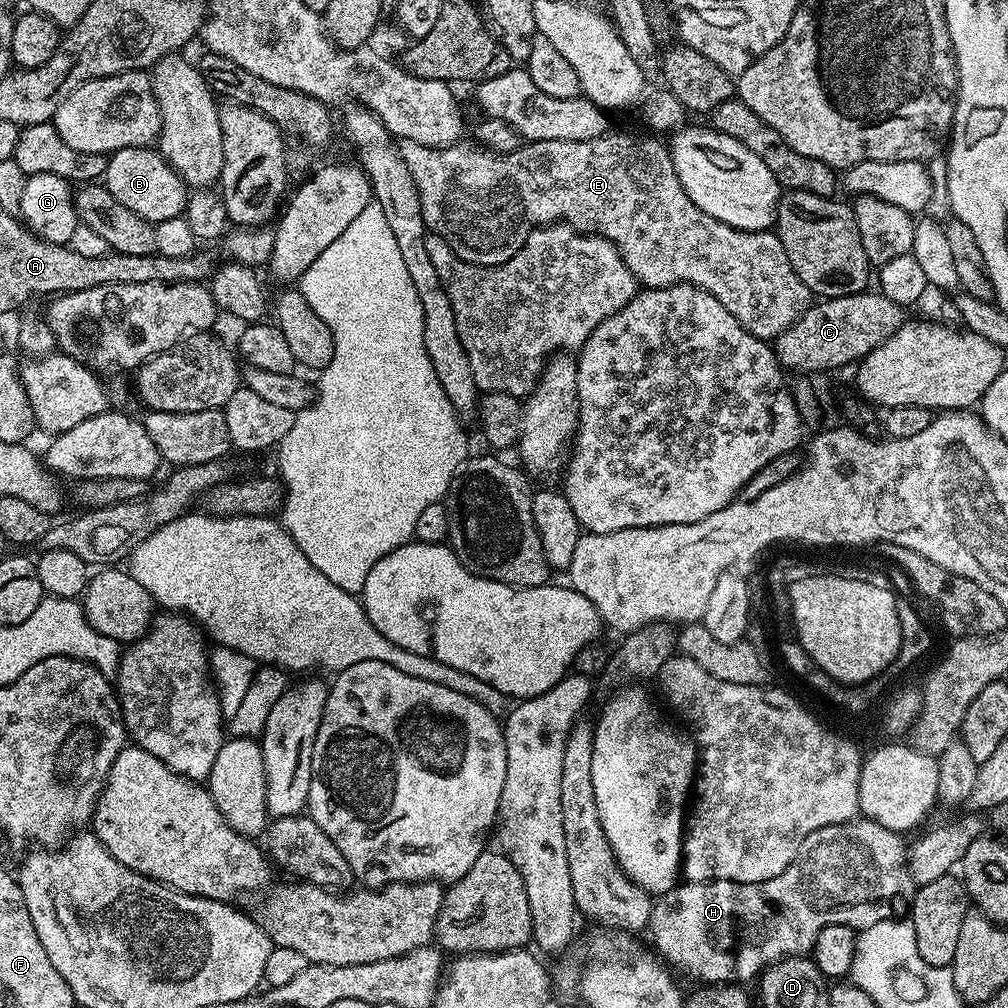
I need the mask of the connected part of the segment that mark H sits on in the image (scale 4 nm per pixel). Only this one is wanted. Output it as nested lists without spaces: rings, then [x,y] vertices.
[[[857,818],[847,820],[845,824],[814,830],[814,834],[802,842],[794,862],[790,862],[778,878],[749,884],[729,880],[707,880],[705,884],[677,883],[652,906],[648,928],[656,943],[655,951],[673,969],[681,968],[694,979],[705,980],[705,985],[739,985],[744,982],[740,980],[755,981],[765,968],[779,960],[800,958],[811,953],[818,934],[822,934],[826,926],[841,924],[863,930],[883,920],[903,917],[909,911],[918,887],[908,873],[910,852],[904,840],[901,833],[886,830],[886,826],[878,822]]]

